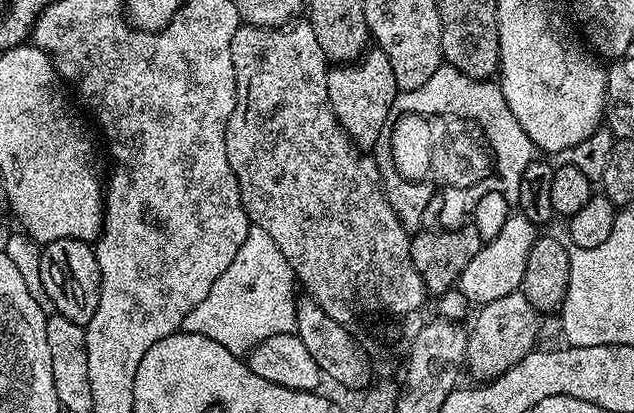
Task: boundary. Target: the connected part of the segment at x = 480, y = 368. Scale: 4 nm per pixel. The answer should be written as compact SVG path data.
M523 290L506 293L506 297L483 304L477 311L480 312L468 331L466 371L476 378L473 380L491 381L505 375L510 368L518 366L527 355L532 354L537 346L536 334L540 331L541 316L534 305L530 305Z

